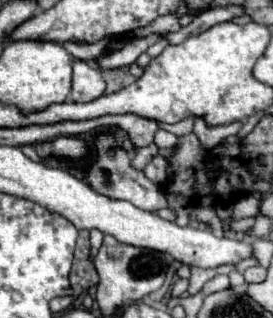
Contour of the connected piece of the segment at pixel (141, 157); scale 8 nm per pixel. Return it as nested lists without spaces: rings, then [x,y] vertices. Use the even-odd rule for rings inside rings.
[[[150,144],[150,146],[144,146],[140,150],[136,150],[134,158],[132,158],[132,166],[136,170],[144,170],[144,166],[158,154],[158,146],[156,144]]]

